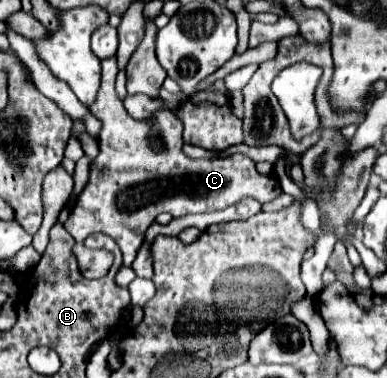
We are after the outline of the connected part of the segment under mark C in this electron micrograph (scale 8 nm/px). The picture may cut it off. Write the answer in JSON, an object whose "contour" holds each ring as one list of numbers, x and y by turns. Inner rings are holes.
{"contour":[[111,57,111,59,103,59,103,61,101,61,101,87,99,87,99,93,97,93,97,101,89,107,89,111,103,123,103,129,101,129,101,135,99,135,99,149,101,149,101,151,99,151,99,157,91,163,89,181,87,181,85,189,81,191,81,195,77,197,77,203,75,203,71,215,69,215,67,223,65,223,67,231,75,237,77,243,81,243,81,241,83,241,87,235,91,235,91,233,105,233,105,235,109,235,109,237,119,245,119,249,121,249,121,253,123,253,123,265,129,267,129,265,133,263,135,255,137,255,137,249,141,247,141,243,143,243,143,239,145,239,145,229,155,221,155,217,157,217,159,213,171,213,173,217,183,217,183,215,189,215,189,213,209,213,209,211,219,211,219,209,225,209,225,207,229,207,229,205,241,201,243,197,255,197,255,199,259,199,259,203,267,203,267,201,275,199,277,195,281,195,281,187,279,187,277,179,275,179,275,177,263,177,263,175,259,175,259,173,255,171,255,161,249,159,249,157,245,157,245,155,241,155,241,153,237,153,237,155,229,155,229,157,213,157,213,159,191,159,191,157,187,157,187,155,183,153,183,139,181,139,183,123,181,123,171,111,167,111,167,109,159,109,159,111,155,111,155,113,151,115,149,121,137,121,137,119,133,119,133,117,125,111,123,103,119,101,119,97,117,97,117,93,115,93,115,75,117,75,117,71,119,71,119,67,117,67,117,63,115,63,115,57],[149,139,153,139,153,141,161,141,161,147,163,147,163,149,161,149,161,151,155,151,155,149,151,147]]}

